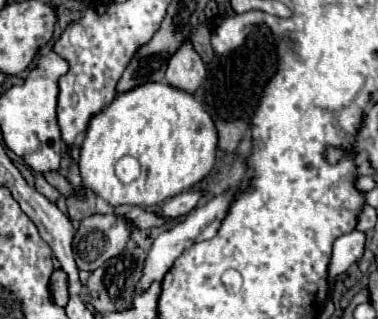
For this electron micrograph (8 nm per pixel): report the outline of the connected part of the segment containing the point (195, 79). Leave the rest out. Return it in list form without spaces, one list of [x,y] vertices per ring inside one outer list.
[[[191,44],[181,46],[173,54],[173,58],[169,60],[165,78],[169,86],[183,90],[187,94],[195,94],[195,90],[201,86],[205,78],[205,64]]]

